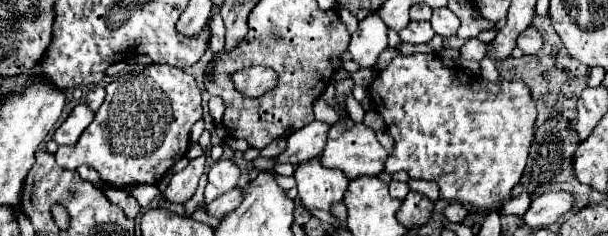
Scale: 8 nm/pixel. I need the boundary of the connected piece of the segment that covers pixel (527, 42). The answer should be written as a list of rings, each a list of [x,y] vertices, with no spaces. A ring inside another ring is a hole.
[[[529,27],[529,29],[525,29],[525,31],[519,35],[517,47],[519,47],[525,55],[535,55],[535,53],[539,53],[539,49],[543,47],[543,37],[541,37],[541,33],[539,33],[535,27]]]

